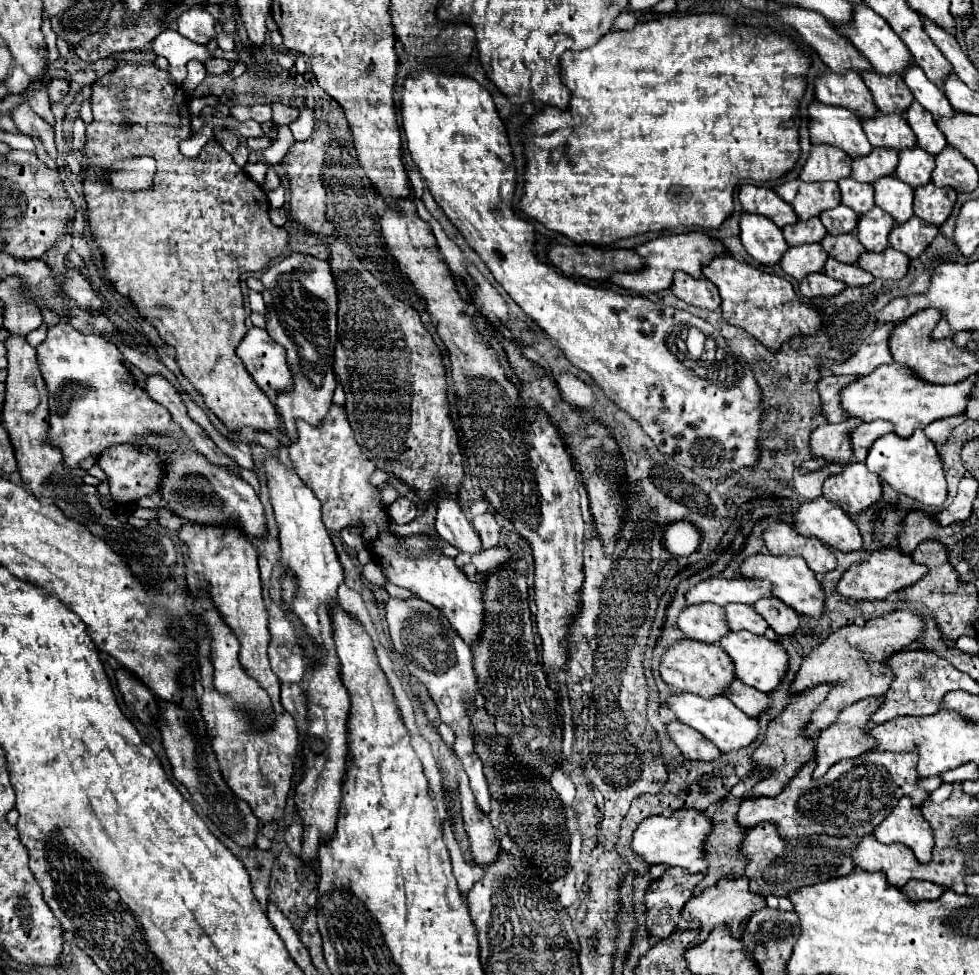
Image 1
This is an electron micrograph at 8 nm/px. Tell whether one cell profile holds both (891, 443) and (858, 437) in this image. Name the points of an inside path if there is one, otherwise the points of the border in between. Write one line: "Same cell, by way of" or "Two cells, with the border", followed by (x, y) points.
Two cells, with the border (865, 463), (868, 454), (868, 449), (871, 447), (871, 444), (875, 442), (877, 438), (885, 436), (885, 434), (894, 432)

